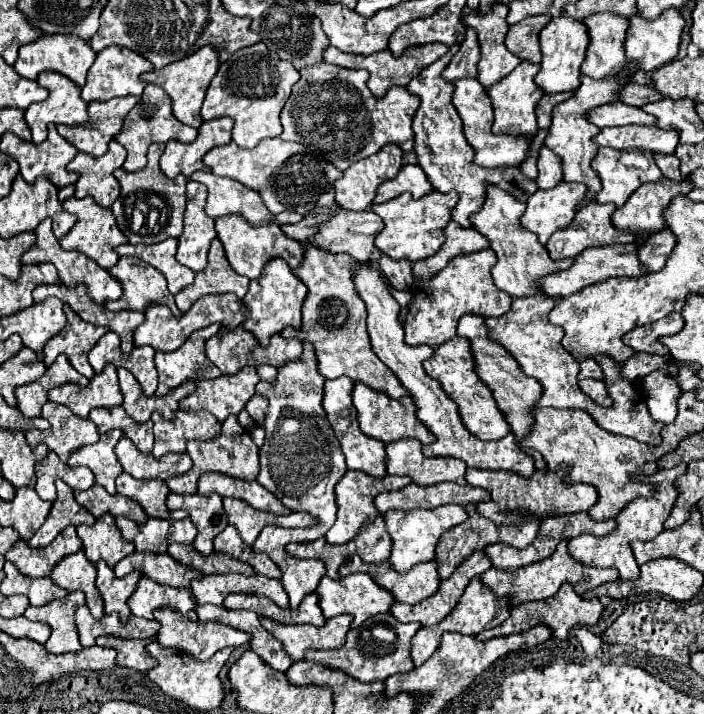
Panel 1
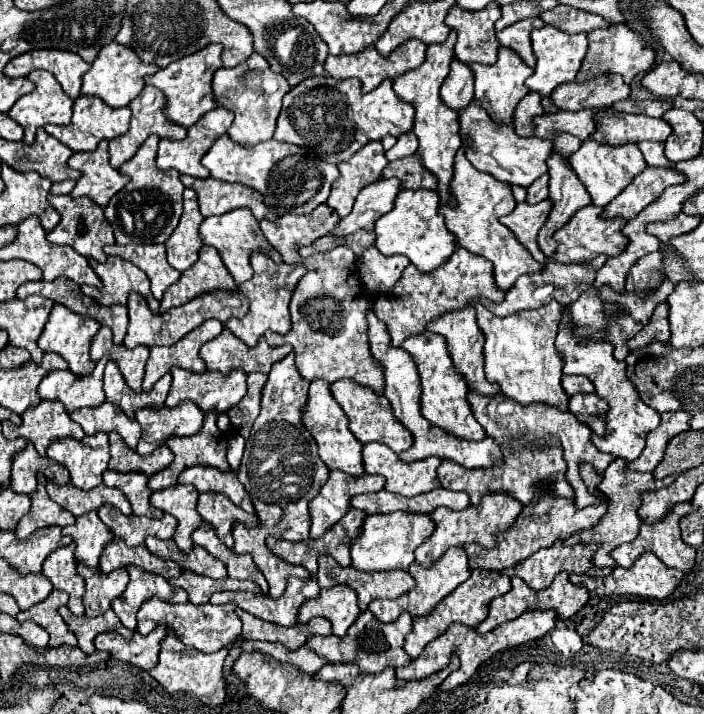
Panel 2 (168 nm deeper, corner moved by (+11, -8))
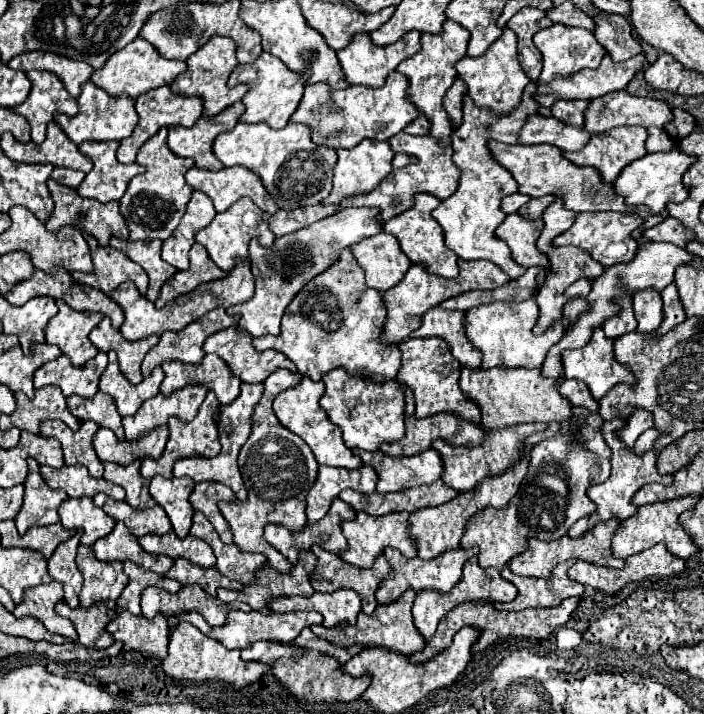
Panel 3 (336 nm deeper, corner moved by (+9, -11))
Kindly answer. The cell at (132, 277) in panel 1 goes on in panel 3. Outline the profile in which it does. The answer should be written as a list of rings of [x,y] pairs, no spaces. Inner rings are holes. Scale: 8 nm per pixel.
[[[86,235],[86,241],[90,245],[94,271],[90,275],[74,271],[72,279],[78,285],[90,285],[90,287],[96,287],[102,293],[110,295],[112,291],[118,289],[120,283],[132,281],[138,287],[138,291],[142,295],[146,295],[148,275],[140,265],[136,265],[134,261],[130,261],[126,255],[122,255],[120,251],[116,251],[112,247],[98,247],[98,241],[92,235]]]

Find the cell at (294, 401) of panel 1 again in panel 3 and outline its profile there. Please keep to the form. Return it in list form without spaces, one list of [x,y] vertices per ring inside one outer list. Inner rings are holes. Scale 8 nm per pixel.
[[[280,369],[274,371],[266,381],[264,381],[264,395],[260,399],[260,403],[254,409],[252,415],[252,435],[250,439],[244,443],[240,455],[238,455],[238,465],[242,471],[242,479],[246,483],[248,489],[248,501],[238,501],[238,503],[220,503],[220,511],[224,515],[224,519],[230,523],[232,535],[234,535],[234,543],[242,549],[242,551],[254,551],[254,553],[264,553],[266,561],[270,567],[274,567],[276,571],[290,571],[292,565],[288,563],[288,559],[274,551],[274,547],[270,547],[270,543],[264,541],[262,531],[268,523],[276,523],[276,525],[284,525],[290,531],[300,531],[306,527],[306,495],[310,491],[310,487],[314,485],[314,479],[318,475],[318,461],[314,457],[314,453],[310,451],[310,447],[292,431],[288,431],[276,417],[272,403],[274,399],[292,387],[300,385],[300,373],[292,373],[288,369]]]

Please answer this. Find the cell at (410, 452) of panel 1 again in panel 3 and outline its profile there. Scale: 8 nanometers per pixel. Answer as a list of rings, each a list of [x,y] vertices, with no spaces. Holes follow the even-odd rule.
[[[428,449],[414,457],[394,459],[380,451],[356,451],[364,465],[378,473],[378,493],[394,493],[404,489],[414,489],[420,485],[430,485],[440,479],[442,461],[434,449]]]

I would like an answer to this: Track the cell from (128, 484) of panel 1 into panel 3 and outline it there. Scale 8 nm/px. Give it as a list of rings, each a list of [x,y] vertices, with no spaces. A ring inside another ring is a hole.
[[[134,461],[132,465],[116,465],[116,463],[104,463],[104,479],[110,483],[116,483],[124,487],[126,491],[126,503],[134,509],[150,509],[156,505],[152,495],[148,493],[148,481],[140,475],[140,461]]]

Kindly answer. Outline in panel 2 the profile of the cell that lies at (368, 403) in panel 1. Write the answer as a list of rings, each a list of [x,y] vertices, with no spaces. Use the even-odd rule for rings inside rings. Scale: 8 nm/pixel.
[[[336,380],[336,382],[332,382],[330,384],[330,392],[332,392],[334,400],[340,404],[340,408],[346,412],[346,416],[348,416],[348,428],[356,436],[358,442],[362,442],[362,444],[380,442],[380,444],[392,448],[394,452],[402,452],[402,450],[408,450],[412,446],[414,438],[394,418],[392,408],[390,408],[390,402],[388,402],[386,396],[376,394],[372,388],[356,386],[352,380]]]

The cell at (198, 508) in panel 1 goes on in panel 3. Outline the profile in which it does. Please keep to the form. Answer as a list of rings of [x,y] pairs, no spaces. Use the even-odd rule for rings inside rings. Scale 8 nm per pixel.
[[[154,477],[150,481],[150,495],[166,511],[166,515],[170,517],[172,529],[180,539],[184,539],[192,527],[194,509],[188,501],[192,489],[194,489],[192,479]]]

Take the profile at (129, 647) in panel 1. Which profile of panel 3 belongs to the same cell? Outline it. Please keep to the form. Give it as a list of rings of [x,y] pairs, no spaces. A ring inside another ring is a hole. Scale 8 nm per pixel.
[[[118,611],[118,617],[112,619],[112,623],[108,623],[106,629],[114,637],[114,641],[120,641],[124,645],[122,651],[140,651],[140,653],[146,653],[154,661],[166,659],[170,629],[168,629],[168,623],[162,615],[156,615],[154,621],[146,621],[144,617],[134,617],[128,611]]]

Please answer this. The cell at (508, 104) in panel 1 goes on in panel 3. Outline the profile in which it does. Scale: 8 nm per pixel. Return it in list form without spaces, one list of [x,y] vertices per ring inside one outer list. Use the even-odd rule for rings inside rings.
[[[512,31],[502,33],[502,37],[478,59],[464,57],[456,63],[456,71],[460,79],[468,85],[468,95],[478,107],[490,109],[494,115],[508,115],[514,107],[518,107],[524,87],[530,83],[528,75],[518,63],[518,51],[516,51],[516,35]]]

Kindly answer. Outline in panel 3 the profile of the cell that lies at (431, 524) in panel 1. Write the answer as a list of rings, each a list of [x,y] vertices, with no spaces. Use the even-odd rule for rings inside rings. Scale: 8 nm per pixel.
[[[358,513],[354,521],[344,523],[342,533],[348,539],[348,551],[340,553],[340,557],[360,569],[368,569],[374,565],[374,561],[384,553],[384,549],[392,547],[396,551],[400,551],[406,559],[414,559],[418,555],[418,545],[416,539],[410,535],[410,513],[390,513],[384,517],[374,517],[368,513]]]

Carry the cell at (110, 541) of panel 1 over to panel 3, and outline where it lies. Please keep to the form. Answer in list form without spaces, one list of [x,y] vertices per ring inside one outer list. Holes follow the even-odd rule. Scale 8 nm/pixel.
[[[90,497],[86,499],[68,499],[68,503],[62,503],[60,521],[66,529],[82,531],[80,543],[86,547],[92,547],[98,539],[106,537],[116,521],[110,519],[100,507],[94,505]]]

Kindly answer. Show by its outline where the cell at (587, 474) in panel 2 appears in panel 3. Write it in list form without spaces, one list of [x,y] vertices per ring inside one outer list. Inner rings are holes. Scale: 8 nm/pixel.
[[[584,407],[572,409],[574,417],[588,419],[580,431],[578,441],[542,441],[532,449],[530,467],[518,495],[512,499],[510,507],[498,511],[488,507],[480,511],[466,525],[466,535],[462,541],[470,541],[472,547],[478,547],[480,567],[504,569],[508,561],[528,549],[528,539],[538,537],[542,541],[562,539],[568,529],[582,517],[588,517],[596,511],[596,505],[588,499],[586,489],[590,485],[602,483],[610,477],[611,449],[602,437],[602,429],[590,423],[590,411]]]

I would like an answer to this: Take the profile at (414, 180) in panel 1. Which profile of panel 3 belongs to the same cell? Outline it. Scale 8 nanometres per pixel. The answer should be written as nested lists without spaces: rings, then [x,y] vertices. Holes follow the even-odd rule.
[[[348,207],[306,229],[300,229],[286,237],[278,237],[276,243],[272,243],[272,247],[260,247],[252,239],[248,249],[250,249],[250,269],[256,281],[256,293],[254,299],[250,299],[250,303],[242,303],[242,307],[232,309],[232,315],[236,315],[238,319],[236,329],[240,333],[250,333],[252,337],[260,337],[266,333],[280,335],[280,321],[284,309],[290,305],[296,293],[312,277],[328,269],[338,259],[344,247],[360,243],[362,239],[380,233],[382,223],[378,221],[378,215],[380,209],[376,207]]]

